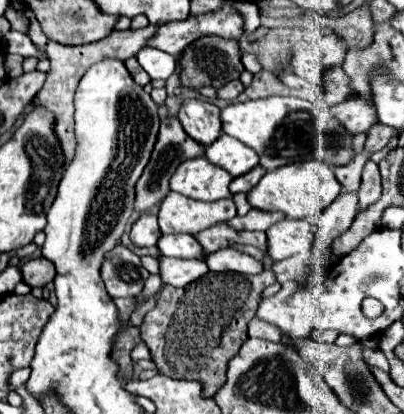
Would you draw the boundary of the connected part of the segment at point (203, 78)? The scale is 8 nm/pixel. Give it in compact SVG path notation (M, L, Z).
M199 39L181 55L181 83L189 89L201 85L221 87L241 75L241 53L235 39Z

